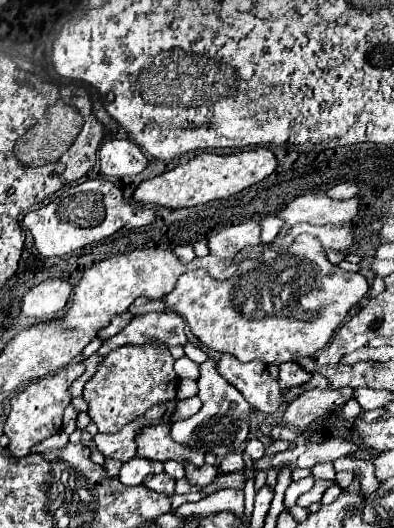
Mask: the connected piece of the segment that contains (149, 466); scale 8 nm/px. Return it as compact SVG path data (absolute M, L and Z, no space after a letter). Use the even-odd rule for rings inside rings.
M132 457L128 463L122 465L118 479L124 485L142 485L146 477L156 473L162 473L160 461L142 461L142 457Z

